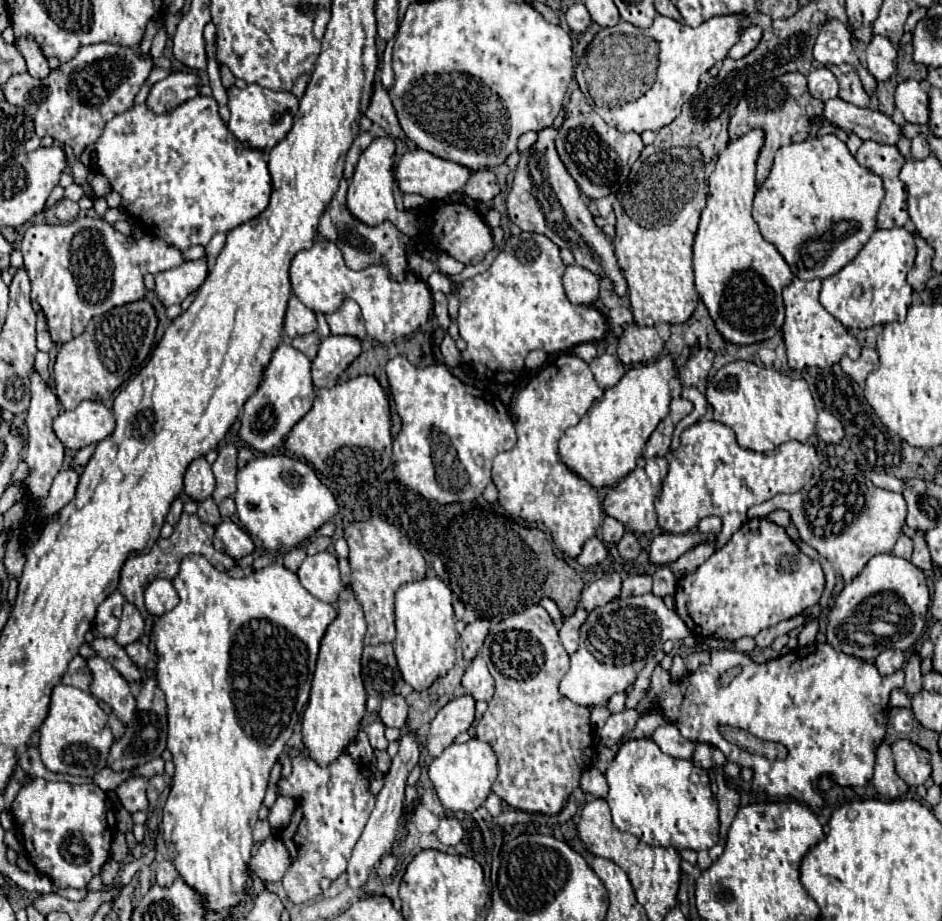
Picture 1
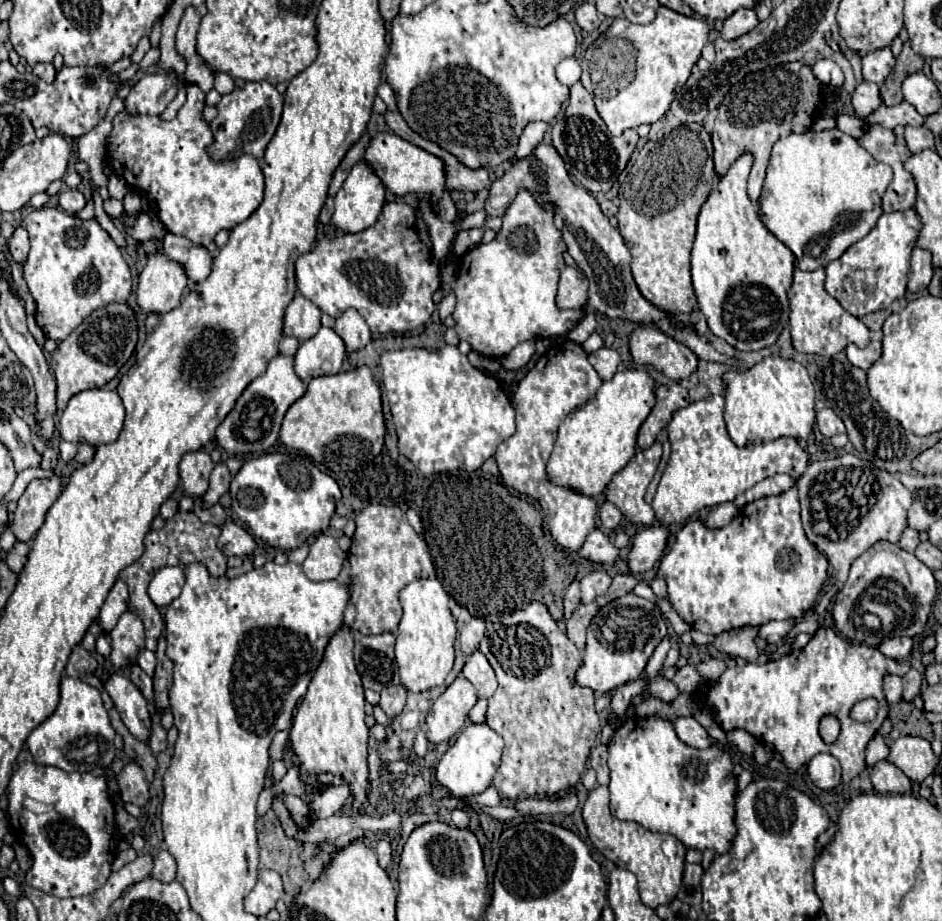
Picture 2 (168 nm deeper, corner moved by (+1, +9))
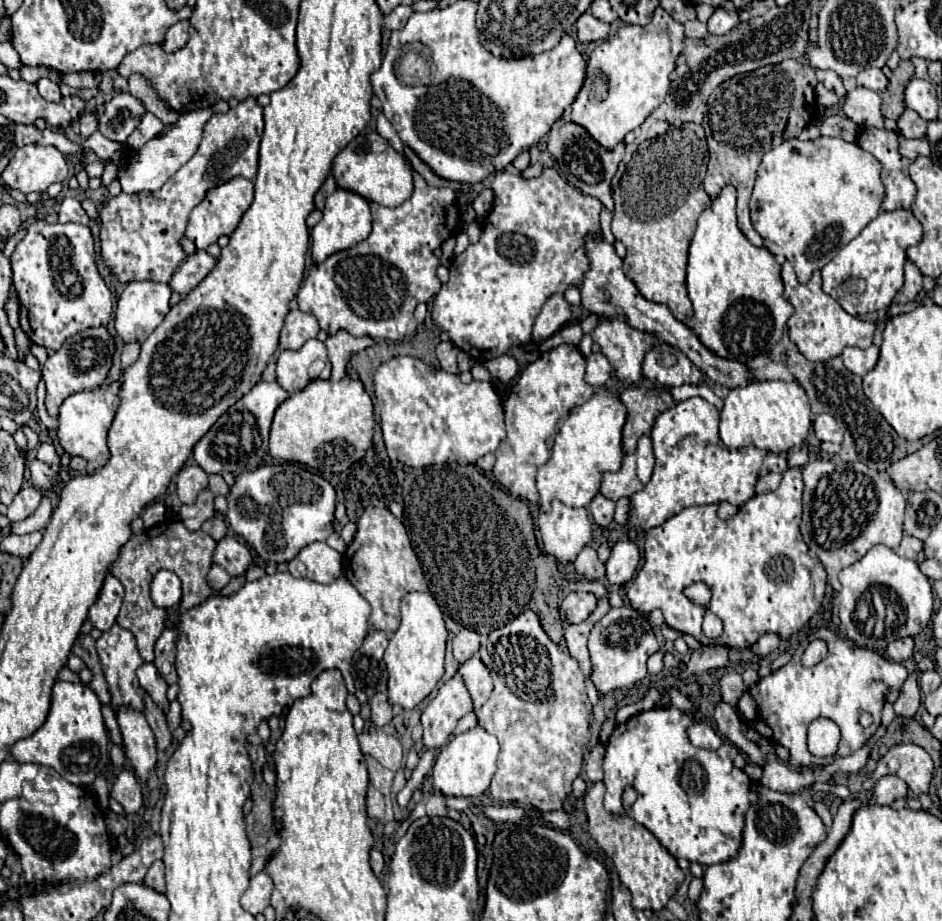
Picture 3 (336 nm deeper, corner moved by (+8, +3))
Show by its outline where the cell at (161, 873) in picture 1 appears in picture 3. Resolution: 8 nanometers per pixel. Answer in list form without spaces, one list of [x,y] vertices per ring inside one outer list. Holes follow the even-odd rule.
[[[156,860],[156,862],[150,866],[150,870],[148,870],[146,876],[144,876],[144,884],[146,884],[148,888],[160,892],[160,894],[166,892],[166,884],[164,884],[164,864],[162,864],[162,860]]]

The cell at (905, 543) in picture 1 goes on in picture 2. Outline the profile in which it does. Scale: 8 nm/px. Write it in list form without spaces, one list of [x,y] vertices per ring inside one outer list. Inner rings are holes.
[[[907,528],[907,530],[903,532],[901,540],[899,540],[899,546],[901,546],[903,550],[907,550],[907,552],[915,552],[917,544],[919,544],[919,532],[915,532],[913,528]]]

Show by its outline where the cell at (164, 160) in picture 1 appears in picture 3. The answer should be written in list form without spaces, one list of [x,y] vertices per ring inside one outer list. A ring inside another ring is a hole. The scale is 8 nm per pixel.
[[[234,178],[222,186],[216,186],[214,190],[210,190],[204,198],[204,202],[200,202],[192,212],[190,212],[190,220],[188,220],[188,228],[186,228],[186,238],[190,238],[198,250],[206,250],[210,244],[214,244],[220,236],[230,236],[234,232],[234,228],[238,226],[242,214],[248,210],[248,206],[254,200],[254,184],[246,178]]]

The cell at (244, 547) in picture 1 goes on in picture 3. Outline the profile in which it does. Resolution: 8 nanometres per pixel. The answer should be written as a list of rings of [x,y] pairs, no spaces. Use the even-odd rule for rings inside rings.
[[[222,538],[214,550],[214,564],[222,566],[232,578],[240,576],[248,570],[252,554],[248,546],[236,538]]]

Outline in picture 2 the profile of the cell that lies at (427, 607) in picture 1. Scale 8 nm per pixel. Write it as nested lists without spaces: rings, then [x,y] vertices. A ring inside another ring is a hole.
[[[419,578],[401,590],[399,602],[403,616],[397,632],[395,660],[401,674],[401,684],[409,692],[423,692],[433,686],[441,686],[455,660],[455,618],[449,610],[449,594],[437,578]]]

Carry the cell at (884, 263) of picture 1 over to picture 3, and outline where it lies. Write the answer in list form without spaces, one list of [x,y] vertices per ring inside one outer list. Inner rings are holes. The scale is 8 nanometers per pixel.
[[[910,210],[880,212],[850,244],[846,244],[824,268],[824,292],[830,294],[848,314],[864,316],[868,312],[886,310],[904,284],[902,266],[906,250],[922,240],[922,224]]]

